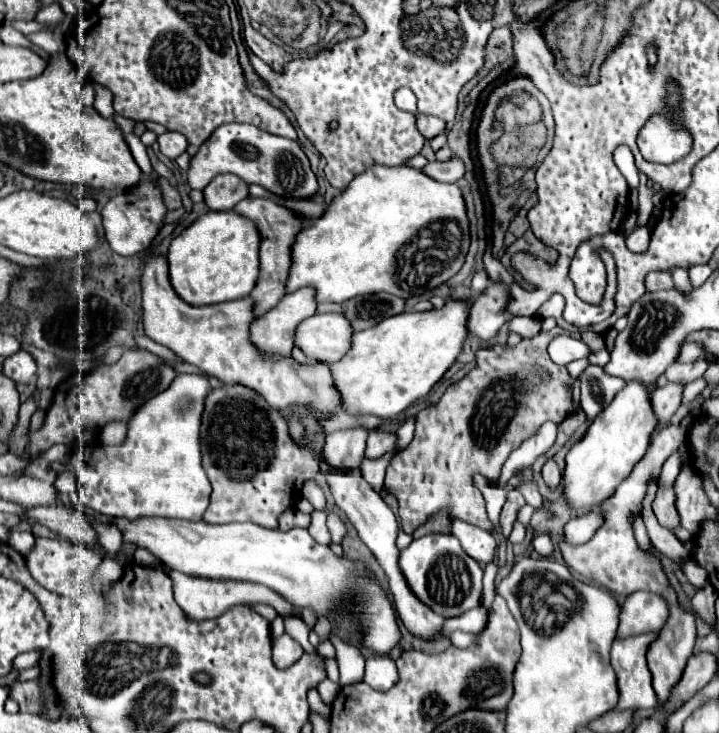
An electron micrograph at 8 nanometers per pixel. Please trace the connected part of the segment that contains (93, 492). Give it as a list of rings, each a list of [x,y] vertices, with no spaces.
[[[177,375],[163,393],[155,395],[131,417],[123,445],[75,449],[73,461],[81,461],[83,467],[75,471],[77,501],[73,505],[85,505],[107,517],[123,519],[203,519],[211,495],[199,449],[199,425],[207,393],[209,381],[205,375]]]

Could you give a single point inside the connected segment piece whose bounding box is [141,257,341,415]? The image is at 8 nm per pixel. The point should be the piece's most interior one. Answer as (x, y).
(215, 338)

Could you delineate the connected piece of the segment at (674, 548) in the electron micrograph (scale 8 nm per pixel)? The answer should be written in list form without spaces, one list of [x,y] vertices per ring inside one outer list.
[[[649,481],[647,483],[647,493],[645,493],[645,499],[643,499],[643,505],[641,505],[641,511],[643,511],[643,521],[645,521],[645,527],[647,527],[647,533],[649,533],[649,539],[651,543],[655,543],[655,547],[665,553],[667,557],[671,557],[673,561],[681,561],[687,557],[687,551],[683,549],[683,545],[677,541],[675,535],[671,535],[667,529],[663,529],[653,511],[651,511],[651,503],[655,499],[655,493],[657,493],[657,483],[655,481]]]

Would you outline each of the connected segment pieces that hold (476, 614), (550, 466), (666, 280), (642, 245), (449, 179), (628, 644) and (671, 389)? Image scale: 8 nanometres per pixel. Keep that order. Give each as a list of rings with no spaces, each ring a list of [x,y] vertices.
[[[475,607],[459,617],[451,617],[451,619],[445,619],[445,625],[439,633],[441,639],[449,639],[449,635],[453,631],[469,631],[469,633],[477,633],[483,629],[487,621],[487,615],[485,615],[485,609],[483,607]]]
[[[549,457],[547,463],[543,465],[541,475],[543,475],[543,481],[545,481],[549,487],[557,487],[557,485],[561,483],[561,471],[559,471],[555,459],[551,459],[551,457]]]
[[[653,271],[647,275],[645,279],[647,291],[659,291],[659,289],[671,289],[673,281],[671,281],[671,271]]]
[[[637,227],[633,233],[627,235],[627,247],[633,253],[643,253],[649,247],[649,239],[651,239],[651,229],[649,227]]]
[[[451,157],[451,159],[445,161],[445,163],[441,163],[441,161],[427,163],[421,171],[427,173],[427,177],[431,175],[435,181],[441,181],[441,183],[455,183],[457,179],[463,177],[465,167],[463,167],[463,161],[461,161],[461,159]]]
[[[647,633],[647,635],[635,635],[635,637],[627,637],[627,639],[615,639],[613,647],[611,647],[611,667],[617,675],[617,687],[619,687],[619,701],[615,711],[625,711],[625,709],[655,709],[659,705],[657,695],[653,691],[651,685],[651,673],[647,669],[647,661],[645,661],[645,653],[647,653],[647,645],[655,639],[655,633]]]
[[[675,383],[657,387],[651,393],[651,409],[659,425],[665,425],[671,419],[671,415],[677,411],[677,407],[681,405],[681,393],[683,393],[683,385],[675,385]]]

